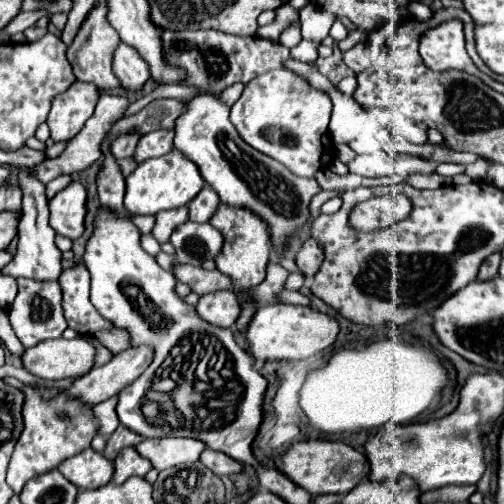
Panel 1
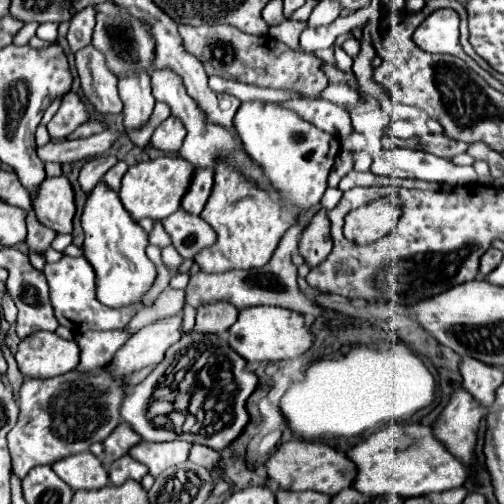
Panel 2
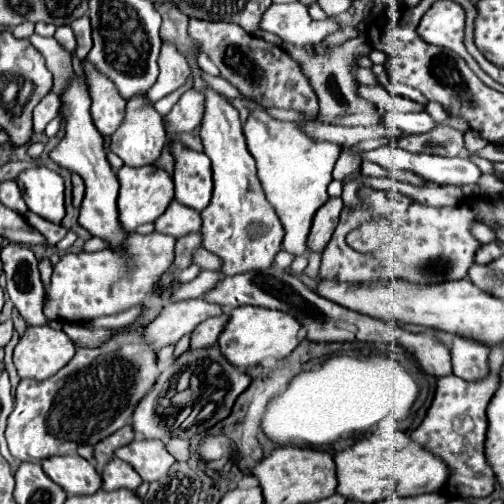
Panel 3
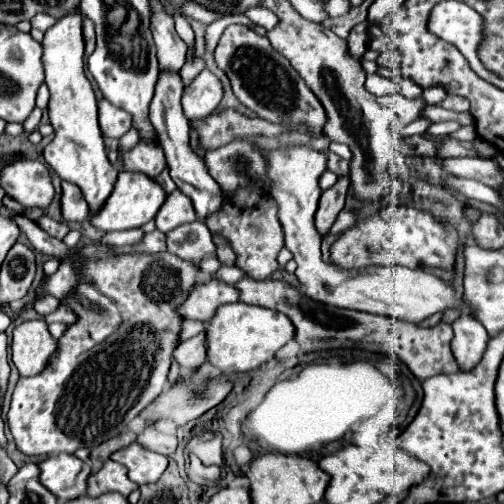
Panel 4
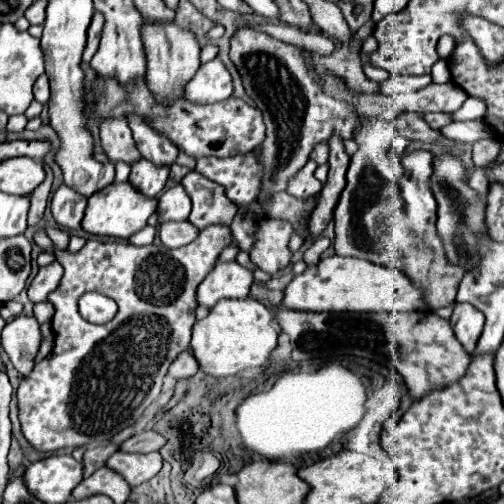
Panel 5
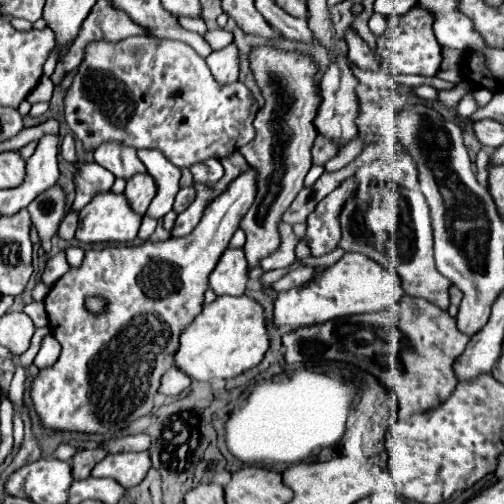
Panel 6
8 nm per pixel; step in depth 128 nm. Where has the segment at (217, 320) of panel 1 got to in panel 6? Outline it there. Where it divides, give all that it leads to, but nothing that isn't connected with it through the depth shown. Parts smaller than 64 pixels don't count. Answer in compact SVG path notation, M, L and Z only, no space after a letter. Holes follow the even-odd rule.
M172 366L164 376L162 376L162 384L160 384L160 392L166 396L178 396L186 386L190 386L192 378L188 374L184 374L180 368Z

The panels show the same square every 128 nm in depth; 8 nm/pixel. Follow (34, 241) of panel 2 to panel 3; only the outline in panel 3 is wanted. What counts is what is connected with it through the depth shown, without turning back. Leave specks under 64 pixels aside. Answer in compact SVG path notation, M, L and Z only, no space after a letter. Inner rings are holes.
M26 212L24 216L26 216L28 224L30 224L32 228L36 228L36 230L46 238L46 246L56 246L56 242L62 240L62 238L66 236L66 232L68 232L64 226L60 226L60 224L56 226L56 224L48 222L48 220L40 218L40 216L36 216L34 212ZM44 256L44 258L42 258L40 262L38 262L38 268L40 272L40 278L44 284L45 289L47 290L50 284L51 275L53 271L52 264L50 260L48 260L46 256Z

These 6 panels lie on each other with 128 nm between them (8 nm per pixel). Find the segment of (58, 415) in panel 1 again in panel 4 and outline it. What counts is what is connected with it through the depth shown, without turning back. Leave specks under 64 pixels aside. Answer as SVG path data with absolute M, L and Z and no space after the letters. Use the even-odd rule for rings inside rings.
M96 244L96 246L86 246L82 248L84 256L92 256L92 264L88 264L88 268L84 268L84 288L80 288L80 292L84 292L84 296L92 302L94 308L86 308L82 304L72 304L72 300L66 300L64 304L72 306L76 316L78 316L78 322L68 326L66 334L60 338L60 352L56 354L56 360L52 360L52 364L46 368L46 372L40 372L38 376L34 378L20 378L16 388L14 388L14 394L12 394L12 404L10 404L10 410L8 410L8 426L10 426L10 432L14 436L14 442L16 442L16 448L26 454L26 456L42 456L42 454L58 454L58 452L66 452L66 454L72 454L74 450L86 446L86 448L96 448L98 444L102 444L104 440L110 440L118 434L122 434L128 426L128 422L132 418L136 418L152 400L156 400L160 396L160 392L164 390L166 386L166 376L168 376L168 368L170 368L170 360L172 360L172 352L178 344L178 334L180 334L180 320L176 320L176 306L180 306L188 292L194 288L194 282L196 282L196 274L198 274L198 266L194 262L186 262L186 260L180 260L178 256L170 254L170 252L162 252L160 256L124 256L124 260L116 260L114 256L108 256L108 246L102 246L102 244Z

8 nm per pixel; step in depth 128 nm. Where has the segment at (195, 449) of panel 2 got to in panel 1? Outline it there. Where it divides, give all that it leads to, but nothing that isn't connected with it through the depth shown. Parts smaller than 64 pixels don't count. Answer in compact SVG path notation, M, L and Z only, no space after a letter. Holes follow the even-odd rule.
M206 448L206 450L202 452L200 462L202 462L204 466L208 466L212 472L216 472L218 476L224 476L224 474L230 476L230 474L238 474L238 472L244 470L244 466L242 466L240 462L232 460L230 456L226 456L226 454L222 454L222 452L210 450L210 448Z

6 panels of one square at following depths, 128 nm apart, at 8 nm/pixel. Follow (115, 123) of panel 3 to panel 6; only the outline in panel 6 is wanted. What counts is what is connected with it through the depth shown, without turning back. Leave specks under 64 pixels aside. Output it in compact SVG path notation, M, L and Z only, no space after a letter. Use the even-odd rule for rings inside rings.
M104 142L96 148L94 160L108 168L116 178L132 178L136 172L144 172L144 164L136 156L136 148L124 146L122 142Z

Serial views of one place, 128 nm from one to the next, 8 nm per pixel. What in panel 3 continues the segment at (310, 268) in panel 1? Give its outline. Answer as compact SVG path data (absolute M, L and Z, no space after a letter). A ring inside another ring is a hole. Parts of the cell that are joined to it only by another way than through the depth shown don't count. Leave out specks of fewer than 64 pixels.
M330 198L312 220L312 228L308 234L308 252L324 252L326 244L332 238L332 232L338 224L338 216L342 210L342 198Z

